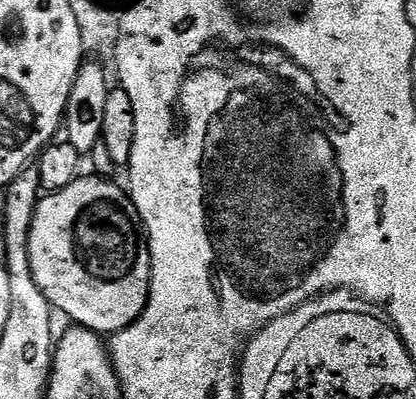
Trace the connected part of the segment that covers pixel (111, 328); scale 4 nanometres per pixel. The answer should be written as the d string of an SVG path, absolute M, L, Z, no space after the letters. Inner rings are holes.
M98 177L90 178L77 178L65 189L52 191L40 198L35 208L27 252L31 258L31 272L35 278L35 284L45 293L45 297L51 302L51 306L56 312L64 311L72 319L70 321L72 324L85 327L88 331L94 331L96 333L108 331L108 333L114 333L125 330L147 307L147 298L149 297L149 289L151 288L151 254L147 248L147 236L142 223L139 221L139 214L135 211L135 207L131 203L130 194L124 188L122 191L115 184L117 183L115 181L108 181L106 178Z

